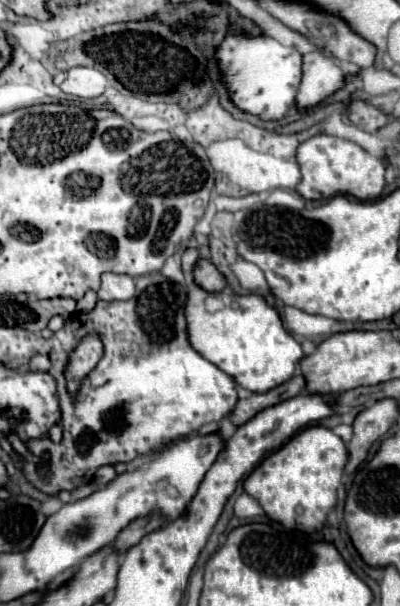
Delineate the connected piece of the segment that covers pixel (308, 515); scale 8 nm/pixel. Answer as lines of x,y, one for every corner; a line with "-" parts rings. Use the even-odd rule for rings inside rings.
313,425
299,431
281,449
263,459
263,463
259,463
243,481
243,489
261,503
273,521
279,521
289,529
311,533
323,527
327,513
337,503
337,489
347,459
349,455
343,439
323,425

